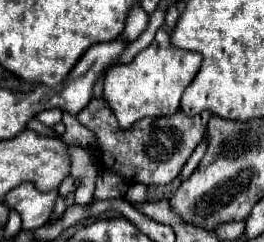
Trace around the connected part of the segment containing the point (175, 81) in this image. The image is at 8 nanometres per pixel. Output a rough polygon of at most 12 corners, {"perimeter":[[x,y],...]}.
{"perimeter":[[165,29],[113,65],[103,97],[121,127],[171,115],[201,55]]}

